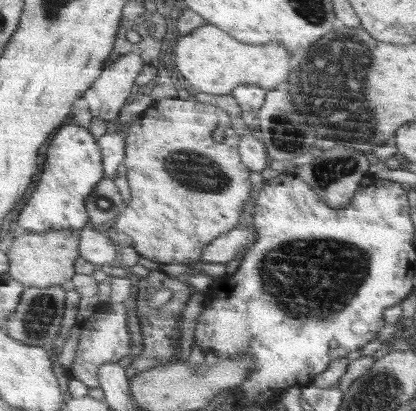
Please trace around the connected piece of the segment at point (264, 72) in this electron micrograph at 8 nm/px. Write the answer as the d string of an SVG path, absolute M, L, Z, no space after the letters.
M210 22L194 34L181 36L174 47L177 54L174 61L177 74L186 78L201 92L226 96L233 94L240 84L256 84L270 90L288 80L290 52L284 46L276 42L270 42L266 46L248 46Z

